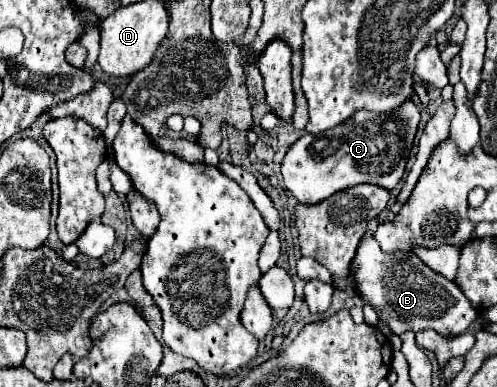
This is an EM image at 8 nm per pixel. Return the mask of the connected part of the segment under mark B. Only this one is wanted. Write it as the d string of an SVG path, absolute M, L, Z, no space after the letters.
M363 238L351 270L359 296L379 310L379 320L387 320L395 334L401 334L407 328L415 332L435 330L443 336L463 334L475 320L477 310L463 296L459 286L443 278L443 274L433 272L415 254L383 254L375 238Z

